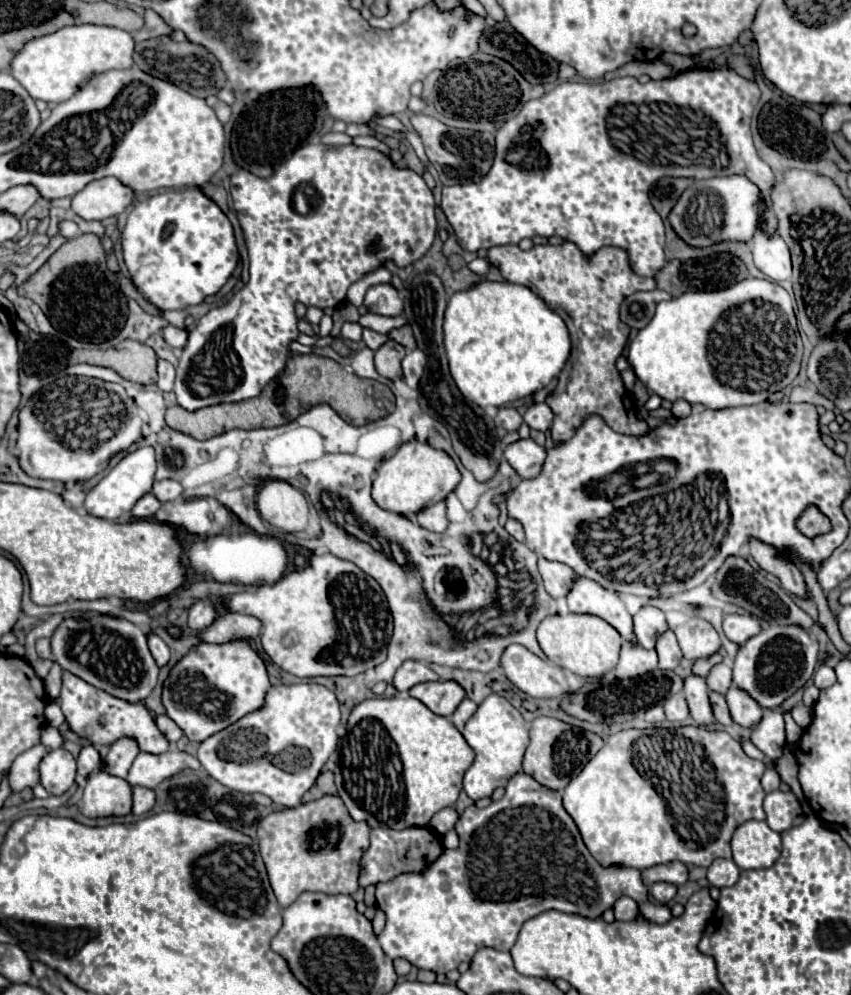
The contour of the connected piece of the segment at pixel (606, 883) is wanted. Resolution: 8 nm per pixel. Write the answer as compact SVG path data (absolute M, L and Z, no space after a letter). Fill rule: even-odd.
M521 771L509 779L507 791L499 801L493 801L483 809L475 805L465 809L455 825L455 831L459 835L459 847L447 849L433 865L427 865L425 873L401 875L375 887L377 907L387 919L385 929L377 939L387 957L403 957L419 969L449 973L457 969L461 961L471 961L477 949L493 947L497 951L509 951L517 941L521 925L539 913L563 911L587 919L601 919L603 911L611 909L623 895L635 899L637 903L649 899L641 873L629 867L599 865L587 851L577 825L569 813L565 813L561 793L537 785L533 777Z

